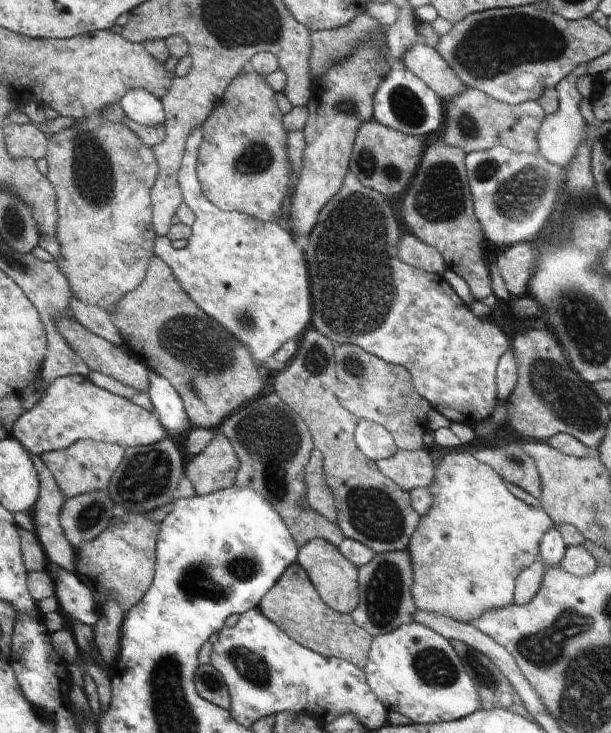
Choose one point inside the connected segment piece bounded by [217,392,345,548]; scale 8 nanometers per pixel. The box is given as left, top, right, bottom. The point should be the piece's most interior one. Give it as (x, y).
(273, 444)

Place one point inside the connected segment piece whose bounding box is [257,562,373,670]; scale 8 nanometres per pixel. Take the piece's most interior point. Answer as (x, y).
(292, 604)

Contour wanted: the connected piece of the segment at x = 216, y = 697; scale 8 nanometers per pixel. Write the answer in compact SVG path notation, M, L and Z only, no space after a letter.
M199 665L195 672L194 682L197 693L202 698L224 710L230 710L231 700L228 687L221 674L212 665Z

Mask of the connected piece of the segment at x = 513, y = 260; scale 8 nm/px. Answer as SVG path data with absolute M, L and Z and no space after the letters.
M516 243L492 251L498 274L505 282L507 292L513 298L520 298L528 295L527 282L536 268L537 250L529 243Z

